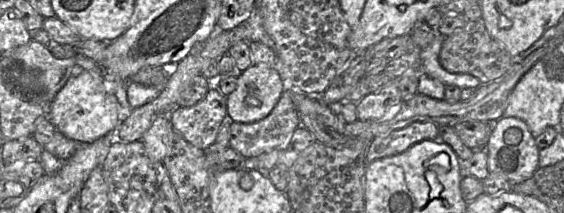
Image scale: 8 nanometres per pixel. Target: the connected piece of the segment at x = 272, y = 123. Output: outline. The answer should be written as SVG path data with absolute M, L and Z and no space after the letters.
M285 89L267 117L253 123L233 122L229 147L244 158L257 158L274 149L285 149L294 131L301 125L290 89Z

